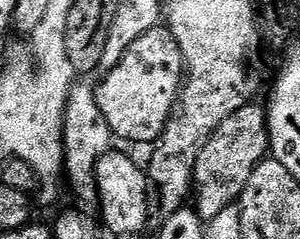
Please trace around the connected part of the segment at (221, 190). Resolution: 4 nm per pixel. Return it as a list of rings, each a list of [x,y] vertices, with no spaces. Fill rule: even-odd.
[[[250,104],[239,108],[209,137],[207,144],[199,152],[199,160],[193,165],[193,189],[195,191],[195,209],[197,215],[208,220],[219,216],[223,208],[234,205],[247,188],[251,172],[264,162],[269,149],[269,119],[266,111]]]

